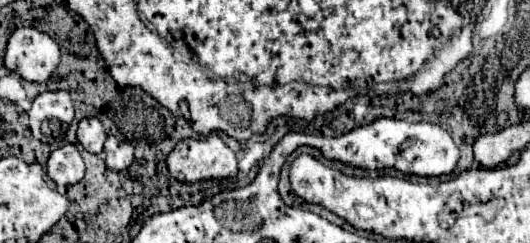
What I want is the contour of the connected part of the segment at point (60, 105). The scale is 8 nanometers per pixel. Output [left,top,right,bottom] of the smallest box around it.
[27,91,75,143]

